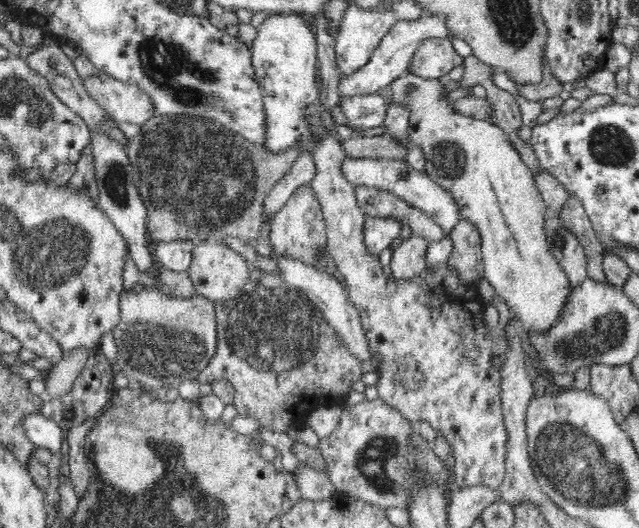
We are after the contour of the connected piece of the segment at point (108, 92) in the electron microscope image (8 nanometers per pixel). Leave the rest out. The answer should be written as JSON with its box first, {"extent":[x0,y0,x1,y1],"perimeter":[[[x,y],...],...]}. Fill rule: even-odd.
{"extent":[86,73,155,125],"perimeter":[[[106,73],[86,80],[88,94],[118,123],[143,125],[155,115],[150,96],[136,85],[116,80]]]}

